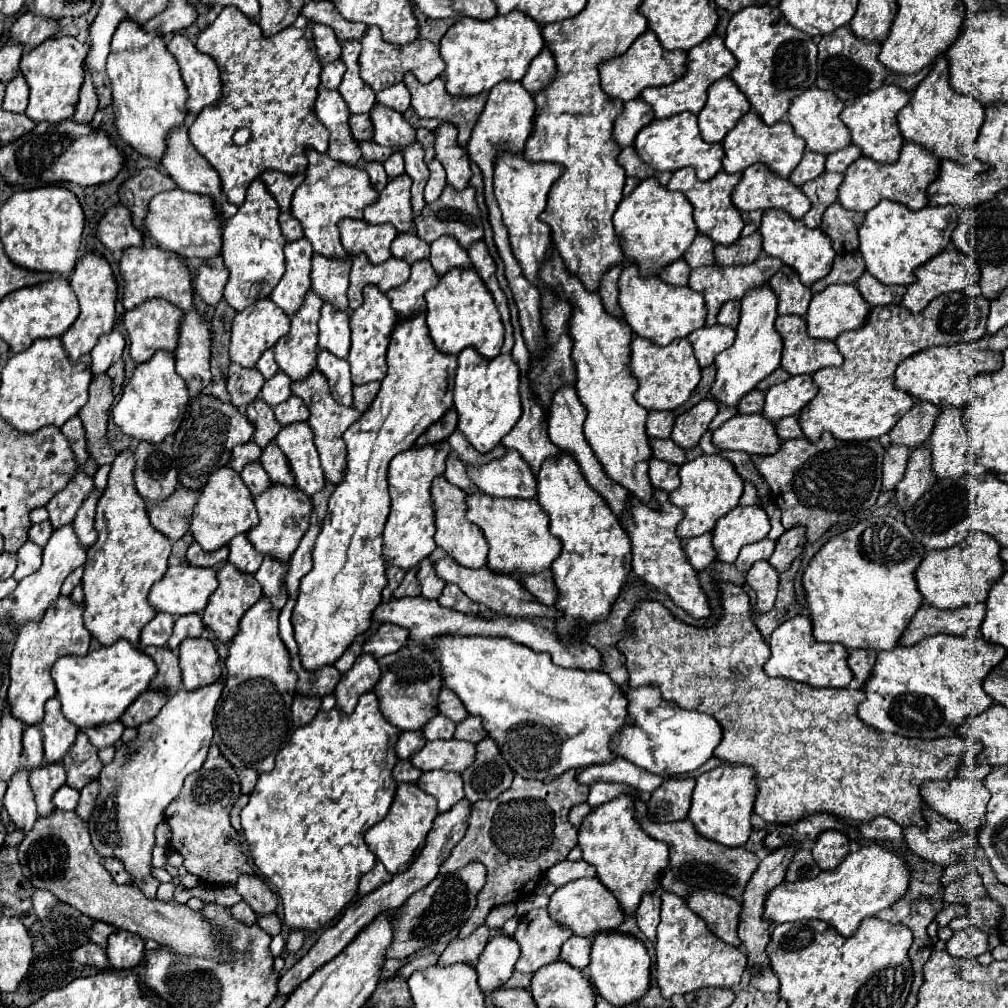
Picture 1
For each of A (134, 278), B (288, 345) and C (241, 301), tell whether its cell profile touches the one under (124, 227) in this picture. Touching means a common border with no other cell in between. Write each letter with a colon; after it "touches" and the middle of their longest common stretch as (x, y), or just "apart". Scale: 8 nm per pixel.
A: touches (133, 246)
B: apart
C: apart

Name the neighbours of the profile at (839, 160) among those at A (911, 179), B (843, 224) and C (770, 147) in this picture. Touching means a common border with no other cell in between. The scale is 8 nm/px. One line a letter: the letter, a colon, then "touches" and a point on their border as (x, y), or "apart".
A: touches (852, 163)
B: apart
C: apart

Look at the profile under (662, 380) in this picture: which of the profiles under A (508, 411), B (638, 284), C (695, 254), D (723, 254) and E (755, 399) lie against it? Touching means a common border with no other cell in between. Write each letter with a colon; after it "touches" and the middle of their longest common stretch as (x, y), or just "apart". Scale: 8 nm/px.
A: apart
B: touches (658, 344)
C: apart
D: apart
E: apart

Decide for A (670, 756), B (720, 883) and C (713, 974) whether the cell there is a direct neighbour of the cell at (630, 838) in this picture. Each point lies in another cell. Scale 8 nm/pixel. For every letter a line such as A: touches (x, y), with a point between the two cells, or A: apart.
A: apart
B: touches (648, 834)
C: touches (659, 914)

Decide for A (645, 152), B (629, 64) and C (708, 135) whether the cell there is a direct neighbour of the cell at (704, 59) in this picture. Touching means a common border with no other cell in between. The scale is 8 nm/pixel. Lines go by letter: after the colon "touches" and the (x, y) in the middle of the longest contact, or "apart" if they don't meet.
A: touches (677, 113)
B: touches (669, 83)
C: touches (707, 92)

